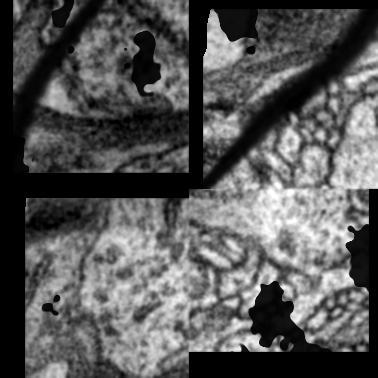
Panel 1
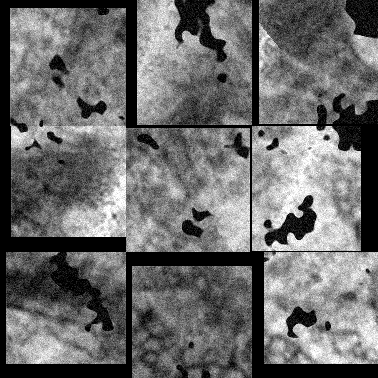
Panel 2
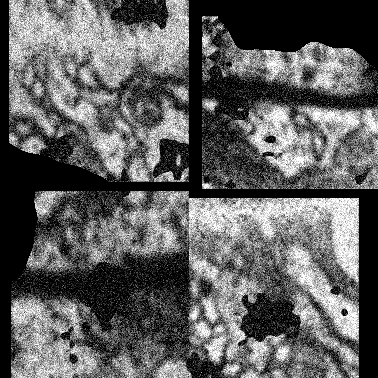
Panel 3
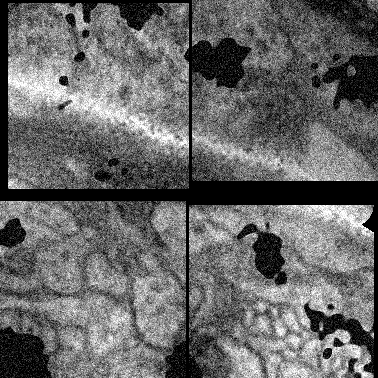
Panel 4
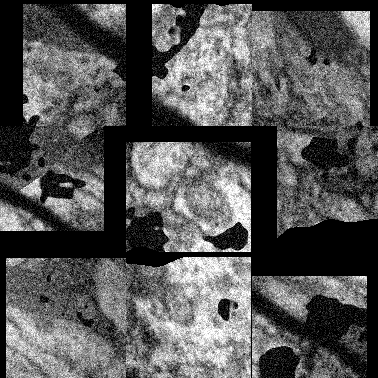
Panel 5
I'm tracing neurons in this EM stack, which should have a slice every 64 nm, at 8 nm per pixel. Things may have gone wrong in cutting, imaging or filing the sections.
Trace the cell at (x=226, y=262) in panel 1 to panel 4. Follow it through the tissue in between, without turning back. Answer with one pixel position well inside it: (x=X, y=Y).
(x=194, y=295)

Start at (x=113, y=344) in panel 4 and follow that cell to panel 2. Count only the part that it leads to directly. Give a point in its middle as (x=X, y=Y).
(x=345, y=343)

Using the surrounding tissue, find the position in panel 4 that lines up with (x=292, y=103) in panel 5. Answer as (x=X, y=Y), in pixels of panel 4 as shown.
(x=288, y=56)

